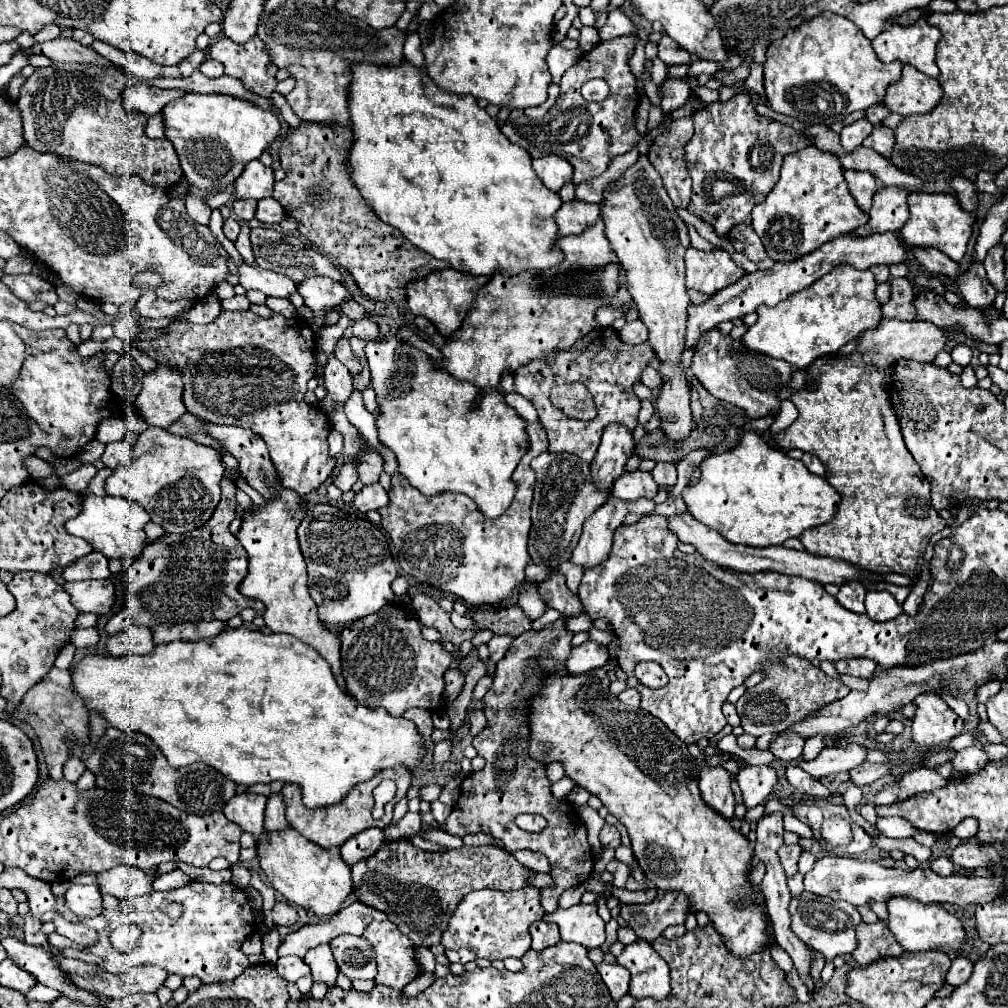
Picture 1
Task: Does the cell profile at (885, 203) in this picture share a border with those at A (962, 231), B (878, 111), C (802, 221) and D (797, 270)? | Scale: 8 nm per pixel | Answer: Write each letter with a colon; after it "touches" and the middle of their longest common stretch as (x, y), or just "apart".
A: touches (908, 212)
B: apart
C: touches (863, 224)
D: touches (874, 233)

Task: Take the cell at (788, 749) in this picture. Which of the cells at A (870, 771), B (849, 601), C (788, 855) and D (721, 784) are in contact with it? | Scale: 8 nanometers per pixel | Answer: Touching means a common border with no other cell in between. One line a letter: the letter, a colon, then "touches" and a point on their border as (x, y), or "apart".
A: apart
B: apart
C: apart
D: apart

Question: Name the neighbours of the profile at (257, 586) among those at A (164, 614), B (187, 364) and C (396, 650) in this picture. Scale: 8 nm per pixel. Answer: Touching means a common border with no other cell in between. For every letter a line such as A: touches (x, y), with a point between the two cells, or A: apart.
A: touches (245, 576)
B: touches (291, 490)
C: touches (340, 662)

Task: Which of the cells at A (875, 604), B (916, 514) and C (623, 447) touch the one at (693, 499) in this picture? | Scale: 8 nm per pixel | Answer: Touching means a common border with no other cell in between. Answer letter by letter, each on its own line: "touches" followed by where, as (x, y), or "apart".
A: apart
B: touches (833, 514)
C: apart

